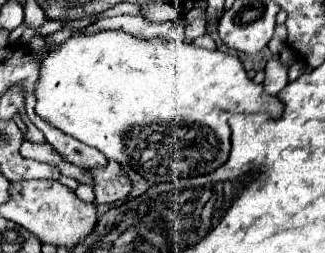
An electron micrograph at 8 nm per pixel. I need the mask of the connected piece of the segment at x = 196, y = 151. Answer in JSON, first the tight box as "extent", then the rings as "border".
{"extent":[34,30,284,184],"border":[[[102,30],[102,32],[94,32],[94,34],[86,34],[86,32],[78,32],[74,36],[70,36],[68,40],[64,40],[56,50],[48,52],[42,62],[40,62],[40,78],[34,90],[36,96],[36,106],[34,112],[48,122],[50,126],[58,128],[60,132],[80,140],[86,146],[92,146],[96,150],[100,150],[108,160],[116,160],[122,166],[130,166],[134,168],[140,176],[144,176],[146,180],[160,184],[160,182],[172,182],[178,178],[192,178],[192,176],[202,176],[208,172],[214,172],[218,166],[222,166],[228,160],[228,152],[230,152],[230,126],[228,126],[228,118],[232,114],[252,114],[252,112],[266,112],[270,116],[280,116],[284,106],[276,96],[270,96],[264,92],[262,84],[254,84],[248,74],[244,72],[244,66],[238,58],[224,54],[220,50],[206,50],[206,48],[198,48],[192,42],[168,42],[162,38],[154,38],[154,40],[138,40],[136,36],[130,36],[128,32],[122,30]]]}

